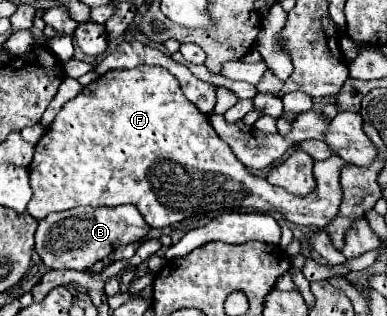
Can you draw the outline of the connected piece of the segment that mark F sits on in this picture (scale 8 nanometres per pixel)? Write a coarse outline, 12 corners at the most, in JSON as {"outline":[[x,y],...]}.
{"outline":[[172,73],[100,75],[28,167],[28,213],[132,203],[162,229],[252,209],[320,229],[342,199],[248,173]]}

